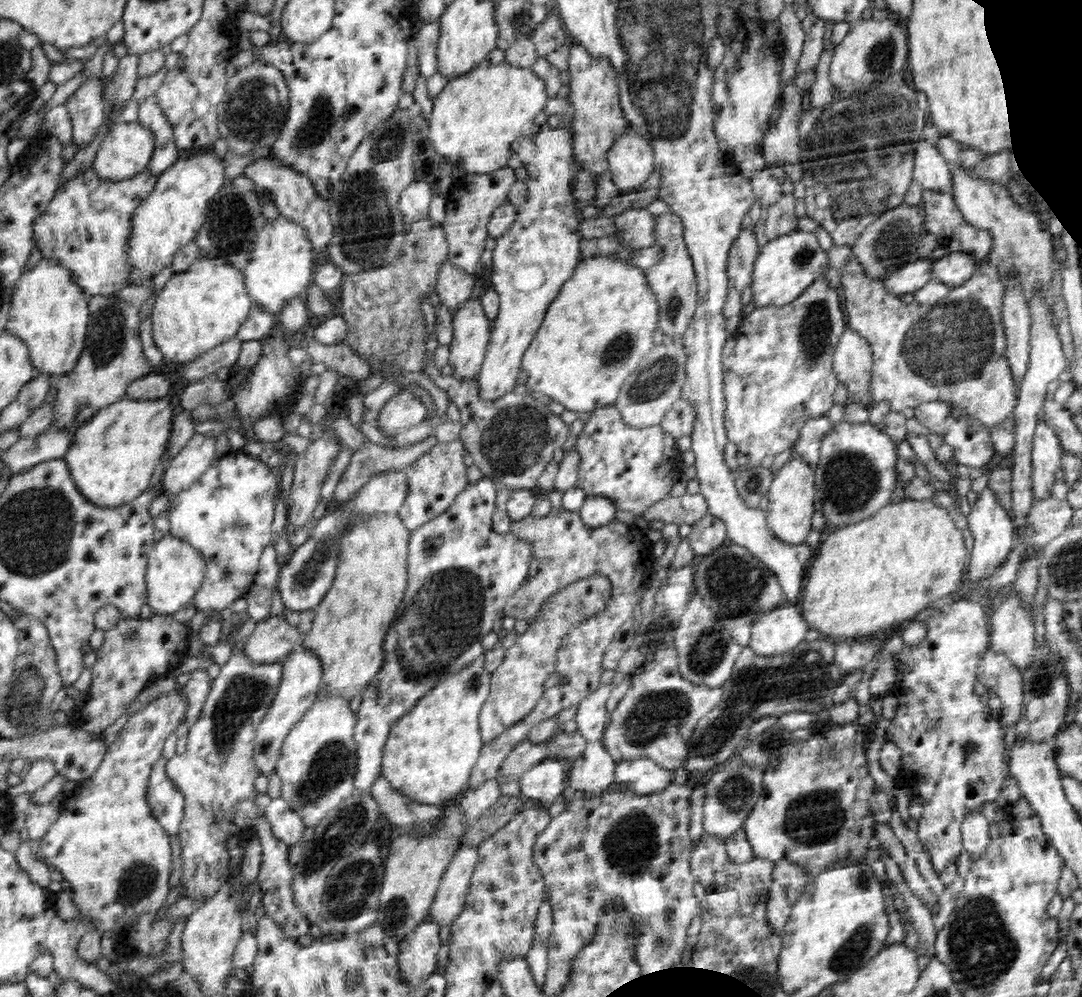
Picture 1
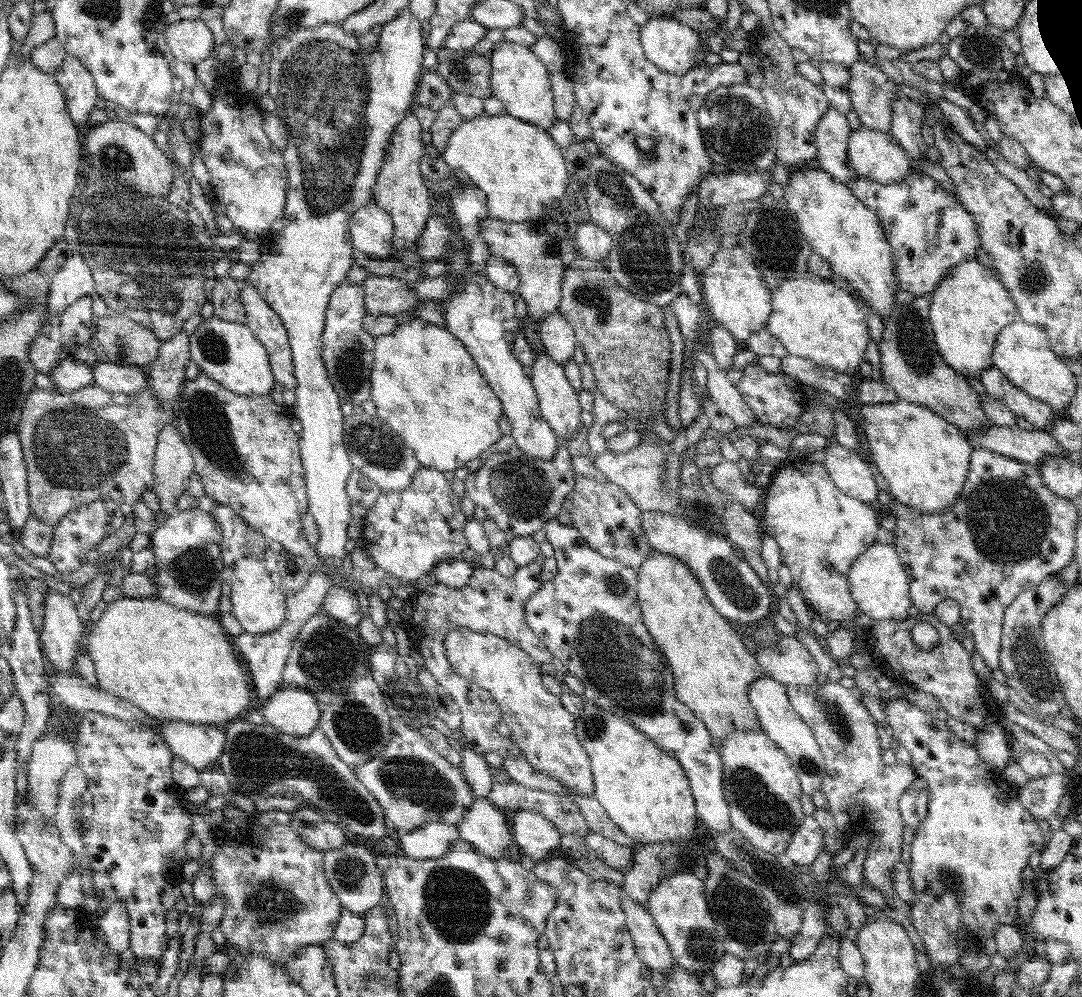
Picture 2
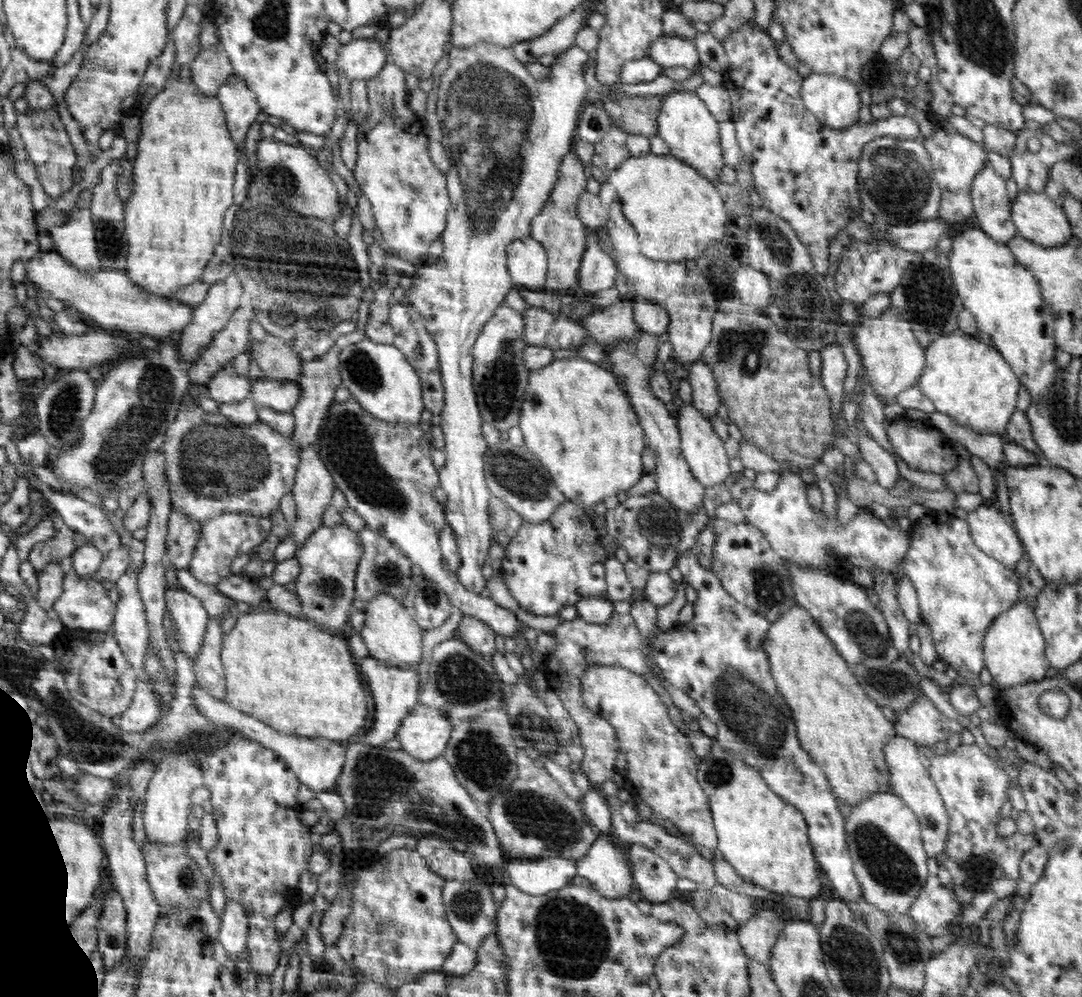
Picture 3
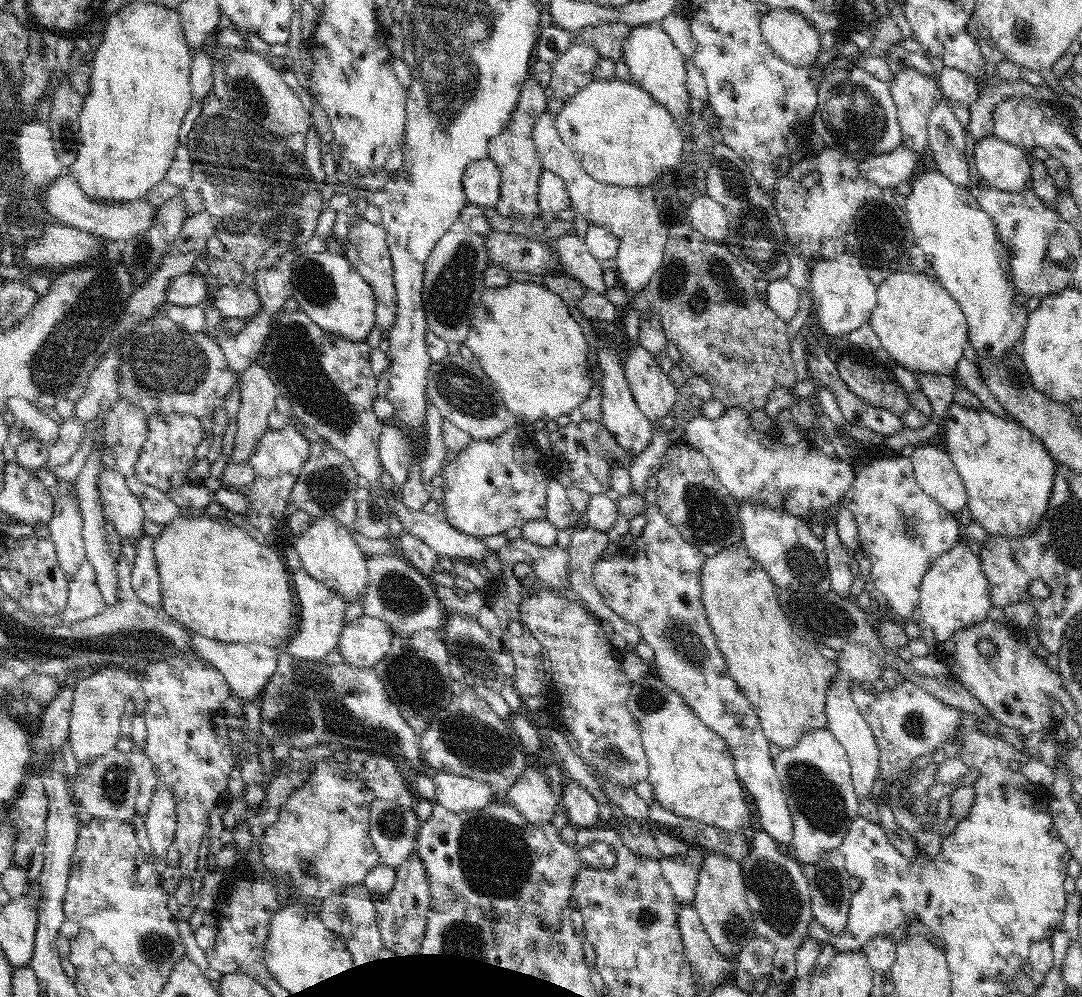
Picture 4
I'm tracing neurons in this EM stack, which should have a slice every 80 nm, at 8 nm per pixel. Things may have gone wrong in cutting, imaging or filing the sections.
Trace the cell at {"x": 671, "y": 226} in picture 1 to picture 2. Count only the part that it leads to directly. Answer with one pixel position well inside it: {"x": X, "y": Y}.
{"x": 349, "y": 352}

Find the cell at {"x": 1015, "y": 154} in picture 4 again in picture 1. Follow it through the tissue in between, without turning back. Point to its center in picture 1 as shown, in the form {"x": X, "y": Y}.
{"x": 127, "y": 149}

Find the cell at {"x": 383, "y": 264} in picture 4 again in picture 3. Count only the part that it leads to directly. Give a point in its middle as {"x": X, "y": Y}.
{"x": 411, "y": 336}

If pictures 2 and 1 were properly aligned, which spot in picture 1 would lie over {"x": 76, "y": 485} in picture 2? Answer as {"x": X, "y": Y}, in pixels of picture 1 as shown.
{"x": 954, "y": 379}

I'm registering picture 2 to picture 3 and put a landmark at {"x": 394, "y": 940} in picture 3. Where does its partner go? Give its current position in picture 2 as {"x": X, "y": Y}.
{"x": 280, "y": 916}

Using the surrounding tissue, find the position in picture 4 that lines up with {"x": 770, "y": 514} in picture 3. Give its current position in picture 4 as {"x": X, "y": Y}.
{"x": 712, "y": 442}

